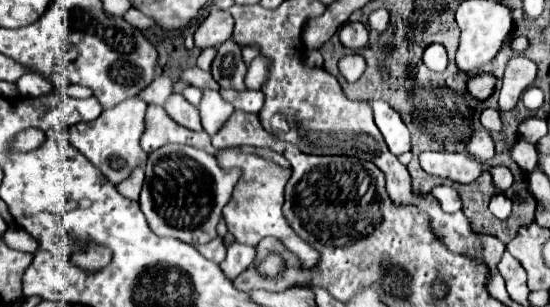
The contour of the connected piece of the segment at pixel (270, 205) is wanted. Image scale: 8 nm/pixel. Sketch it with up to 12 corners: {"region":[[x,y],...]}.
{"region":[[245,154],[215,158],[241,178],[223,208],[229,232],[253,248],[281,240],[313,270],[319,252],[291,230],[281,212],[291,168]]}

